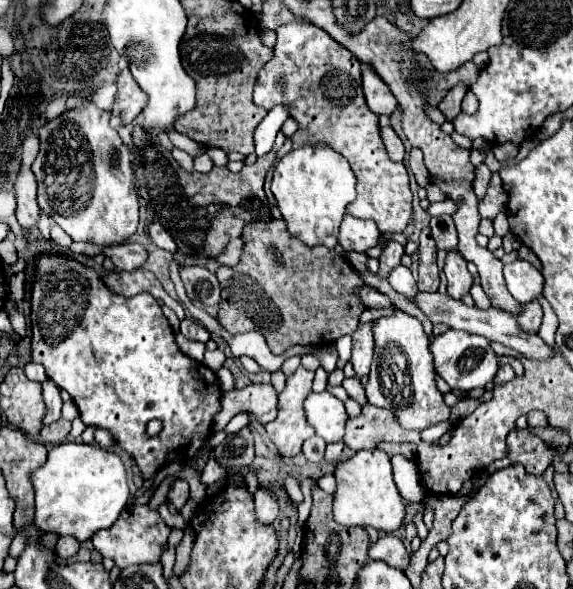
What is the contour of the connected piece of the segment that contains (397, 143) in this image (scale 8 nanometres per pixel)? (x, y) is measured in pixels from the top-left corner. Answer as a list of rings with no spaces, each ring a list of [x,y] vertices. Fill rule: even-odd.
[[[382,128],[382,140],[386,142],[386,150],[388,150],[390,160],[402,162],[404,160],[404,144],[398,138],[398,134],[392,128]]]

